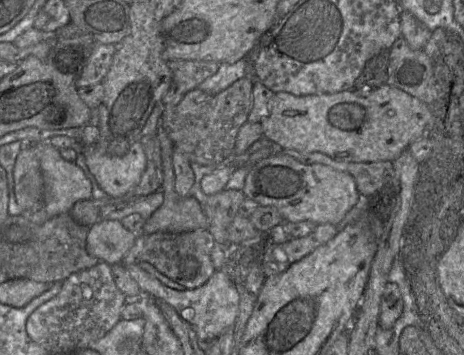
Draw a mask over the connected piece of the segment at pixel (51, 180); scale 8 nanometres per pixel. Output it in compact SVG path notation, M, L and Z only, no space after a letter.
M33 143L25 145L35 145L37 147L37 155L40 160L40 168L44 180L45 209L50 218L60 214L69 213L73 205L80 200L92 199L92 183L85 175L84 171L76 163L63 159L60 155L60 151L49 143Z

